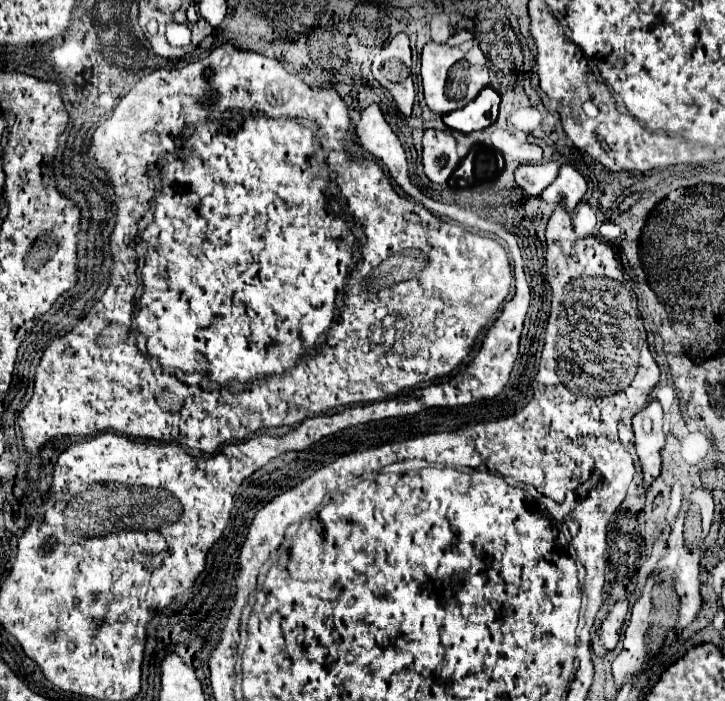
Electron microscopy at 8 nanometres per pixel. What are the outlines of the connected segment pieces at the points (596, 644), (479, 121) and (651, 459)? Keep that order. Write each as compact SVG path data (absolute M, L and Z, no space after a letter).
M620 600L610 608L610 614L598 628L598 636L594 636L594 640L592 640L592 650L598 656L606 656L610 650L616 648L616 644L620 640L620 628L626 620L626 612L628 612L626 600Z
M484 88L480 96L472 100L472 104L466 104L464 108L442 116L442 120L450 130L470 134L474 130L484 130L496 122L498 104L500 104L498 92L492 88Z
M650 400L644 410L640 410L634 420L636 434L636 454L642 466L642 486L648 490L650 484L660 476L662 458L660 450L664 448L664 414L658 400Z

